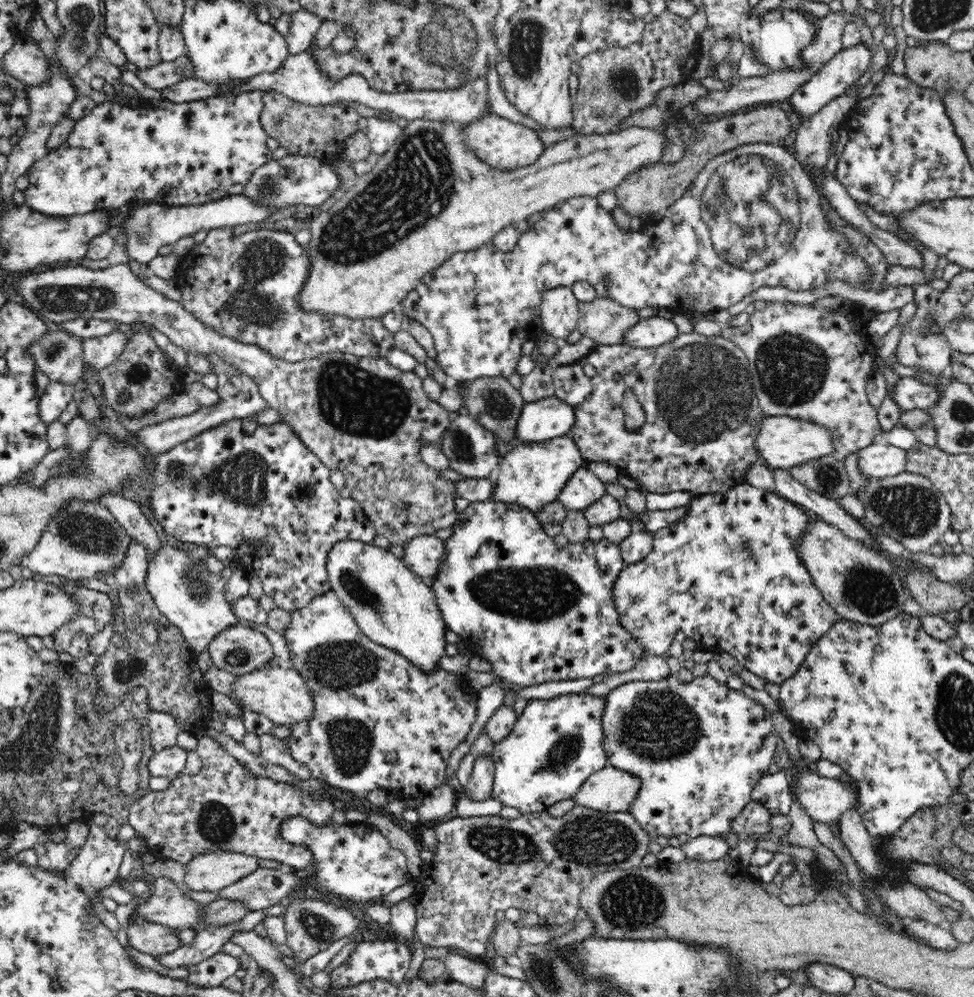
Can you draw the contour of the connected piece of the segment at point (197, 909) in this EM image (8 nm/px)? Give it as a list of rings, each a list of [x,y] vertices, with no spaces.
[[[158,877],[154,881],[155,890],[130,915],[128,925],[132,916],[138,916],[141,920],[163,924],[174,930],[182,926],[198,928],[203,916],[202,904],[186,895],[185,887],[172,882],[172,877]]]

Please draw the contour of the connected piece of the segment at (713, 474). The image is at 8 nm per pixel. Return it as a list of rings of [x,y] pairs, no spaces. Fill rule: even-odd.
[[[695,332],[680,333],[673,341],[656,348],[632,348],[623,343],[596,345],[584,358],[554,369],[554,396],[576,413],[570,436],[586,462],[612,463],[619,473],[636,480],[647,493],[664,495],[682,490],[693,494],[694,498],[718,492],[725,494],[736,484],[744,483],[747,473],[761,462],[755,441],[764,414],[758,406],[746,362],[747,356],[732,341],[721,336],[705,337]],[[628,388],[636,393],[646,414],[644,426],[636,431],[625,429],[625,415],[621,408]]]

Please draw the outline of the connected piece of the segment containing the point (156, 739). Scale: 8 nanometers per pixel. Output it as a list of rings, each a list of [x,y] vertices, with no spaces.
[[[151,711],[148,715],[148,728],[150,728],[149,744],[155,753],[177,745],[176,736],[180,730],[171,714]]]

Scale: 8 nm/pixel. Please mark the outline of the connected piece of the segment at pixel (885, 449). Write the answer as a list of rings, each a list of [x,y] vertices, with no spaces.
[[[889,443],[860,449],[858,457],[858,467],[869,480],[897,476],[907,471],[906,451]]]

